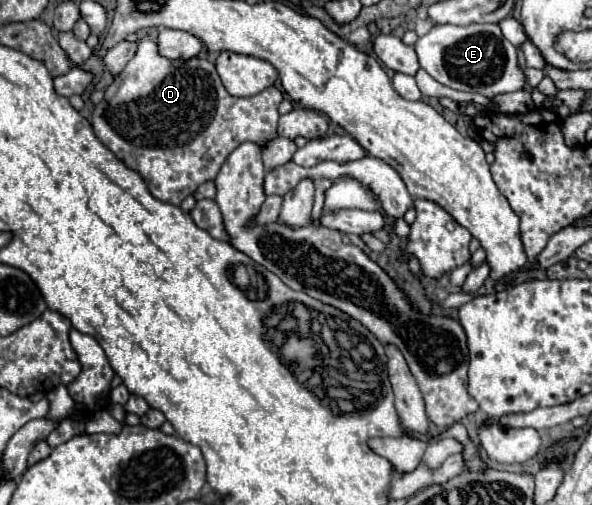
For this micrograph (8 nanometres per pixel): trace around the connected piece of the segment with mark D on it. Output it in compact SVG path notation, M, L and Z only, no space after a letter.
M142 36L136 56L126 64L122 74L114 76L114 82L106 88L104 100L92 110L92 128L98 140L114 152L126 166L134 168L148 182L148 190L154 198L180 206L200 184L216 178L220 166L228 154L242 142L256 142L264 146L274 140L278 128L278 106L282 94L270 86L250 98L236 98L226 92L212 62L206 58L168 60L158 54L152 36Z

